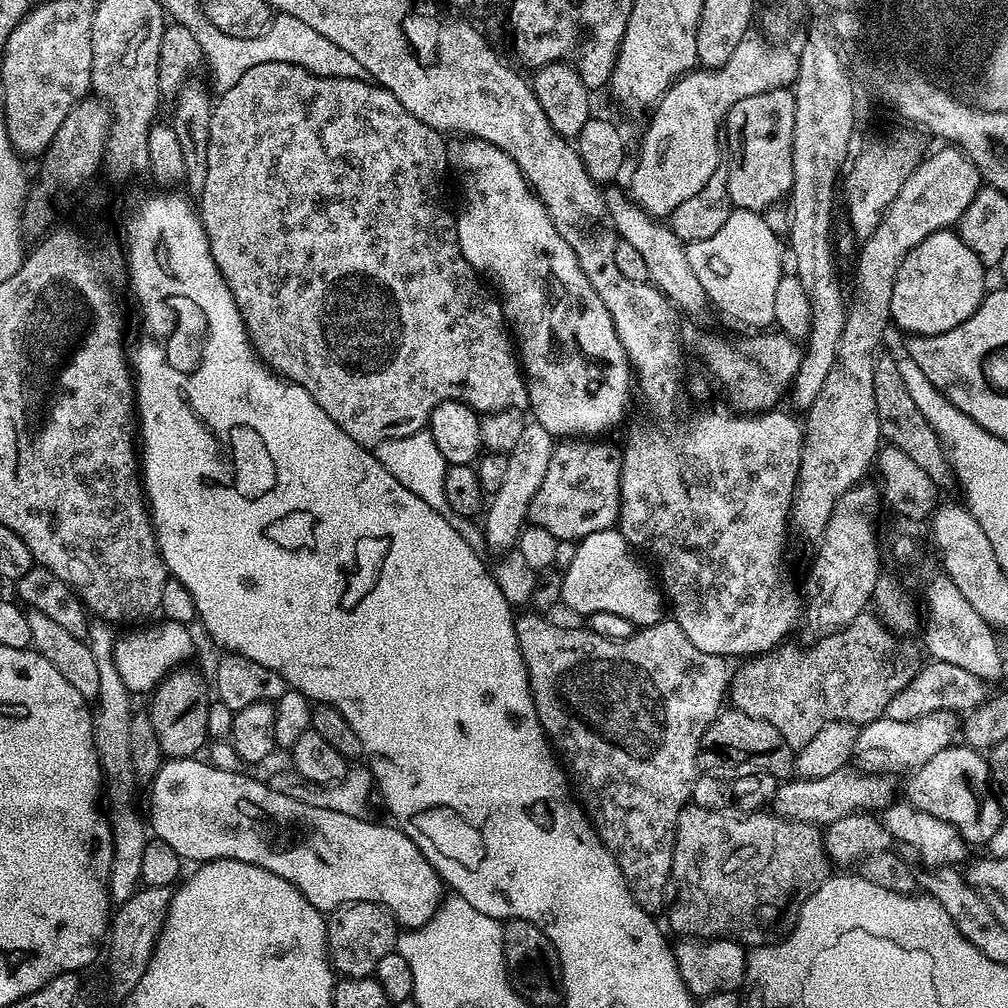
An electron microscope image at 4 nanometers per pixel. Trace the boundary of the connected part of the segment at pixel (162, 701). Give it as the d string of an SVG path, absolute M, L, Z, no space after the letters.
M175 669L166 675L151 695L152 704L148 706L154 732L167 759L195 757L208 740L210 688L203 678L186 670Z

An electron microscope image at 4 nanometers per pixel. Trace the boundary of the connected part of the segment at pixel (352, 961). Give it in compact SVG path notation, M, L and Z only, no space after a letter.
M361 900L343 904L335 908L333 912L327 913L326 923L328 925L328 959L333 969L341 977L371 977L376 971L378 962L382 962L382 958L386 958L386 954L390 954L396 947L398 939L396 917L380 904L371 904L370 902L362 902Z

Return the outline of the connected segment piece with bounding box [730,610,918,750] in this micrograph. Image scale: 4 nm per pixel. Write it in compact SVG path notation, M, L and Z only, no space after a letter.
M868 610L861 612L858 618L854 618L854 622L850 622L839 632L829 632L821 635L817 640L820 641L817 644L810 645L809 648L799 648L798 645L792 644L793 642L781 643L767 654L761 655L759 658L749 659L745 663L748 665L737 676L735 673L730 680L731 707L742 714L750 714L750 718L762 718L762 722L770 722L770 726L774 726L774 730L778 730L778 734L782 734L784 741L794 750L806 746L806 742L810 742L810 738L814 738L814 734L818 734L818 730L822 730L822 726L826 726L835 720L845 720L851 724L863 726L869 724L871 720L881 719L887 713L890 698L894 698L894 694L898 694L907 684L912 683L918 671L915 654L910 649L903 648L899 644L901 641L898 639L897 633L889 631L883 620Z

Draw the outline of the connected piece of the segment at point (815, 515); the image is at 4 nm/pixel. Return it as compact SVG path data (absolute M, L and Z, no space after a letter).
M944 146L941 152L936 152L929 155L927 158L920 161L919 166L914 170L914 174L910 174L910 178L906 178L906 182L902 186L902 190L898 190L898 198L894 198L894 202L890 202L890 206L884 211L884 220L874 230L874 234L870 234L863 241L864 244L860 248L860 257L856 260L856 297L850 300L847 305L846 311L848 317L844 323L844 329L842 330L842 338L840 339L840 345L838 346L838 354L834 358L834 366L830 366L830 374L826 374L826 382L822 382L822 391L818 394L818 398L810 405L806 410L806 416L808 421L803 421L802 427L804 430L804 445L802 446L802 462L800 463L800 473L796 479L796 497L792 500L792 515L790 517L790 524L793 529L796 528L805 536L808 540L813 542L819 541L823 537L826 526L830 522L830 518L834 514L834 508L838 506L838 502L842 498L842 494L846 494L851 488L857 487L861 483L860 480L867 472L873 467L874 461L882 447L882 439L879 430L878 420L878 408L875 406L874 400L874 370L875 362L878 357L878 349L876 347L880 344L880 339L884 336L884 331L890 328L890 317L892 311L890 310L890 302L892 301L892 295L894 294L894 282L896 281L896 275L898 270L902 266L902 262L910 254L910 250L914 250L914 246L918 246L924 239L930 234L935 232L942 232L951 229L953 226L959 225L962 214L966 214L966 208L970 206L970 202L974 202L974 198L979 194L982 187L982 177L974 162L971 158L961 151L956 146Z

